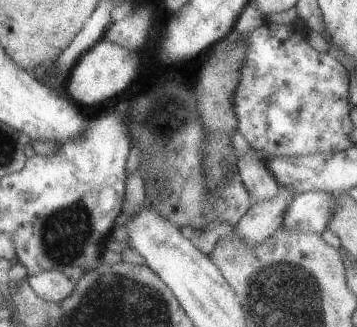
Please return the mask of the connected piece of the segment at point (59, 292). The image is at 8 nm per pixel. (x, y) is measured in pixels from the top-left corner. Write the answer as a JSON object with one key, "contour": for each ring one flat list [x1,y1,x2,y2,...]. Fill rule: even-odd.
{"contour":[[62,270,43,271,28,276,32,287,42,297,61,302,68,299,77,288,77,282]]}

